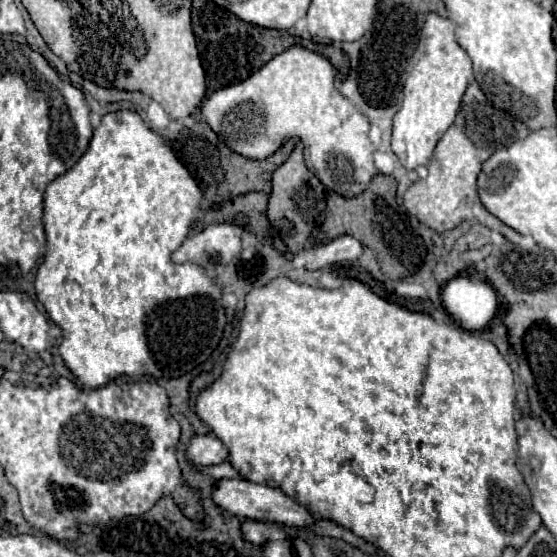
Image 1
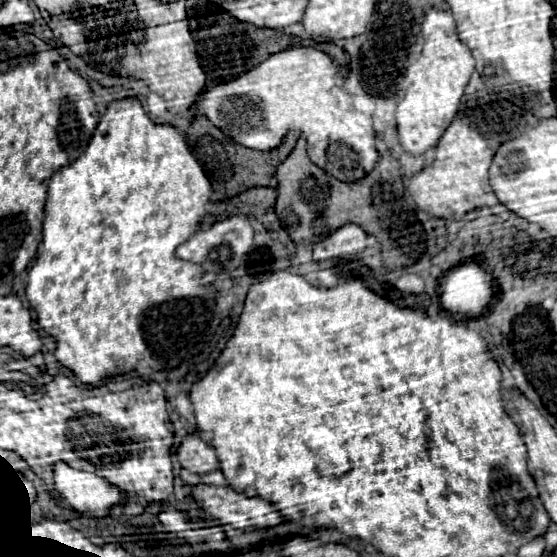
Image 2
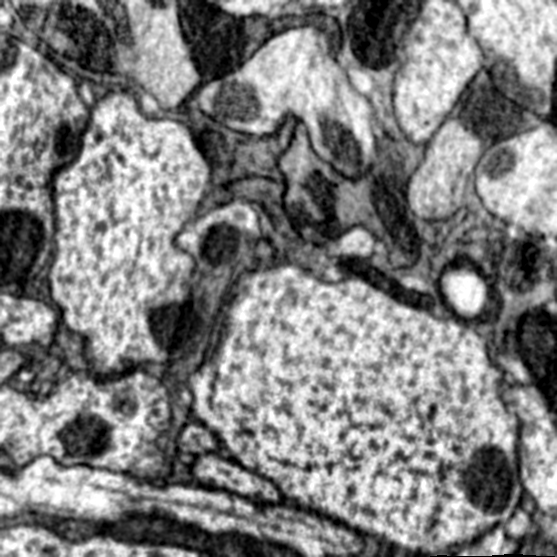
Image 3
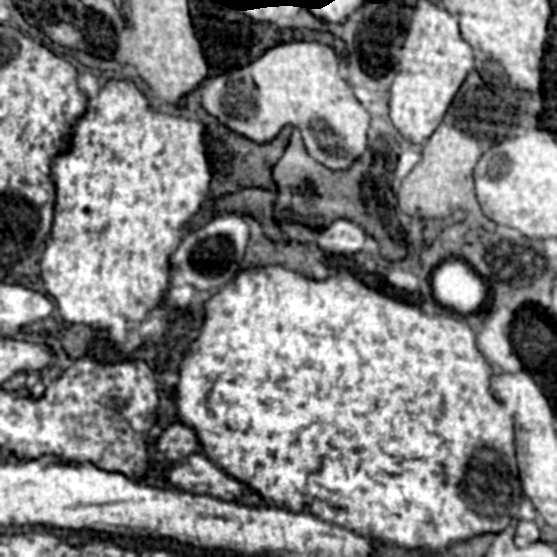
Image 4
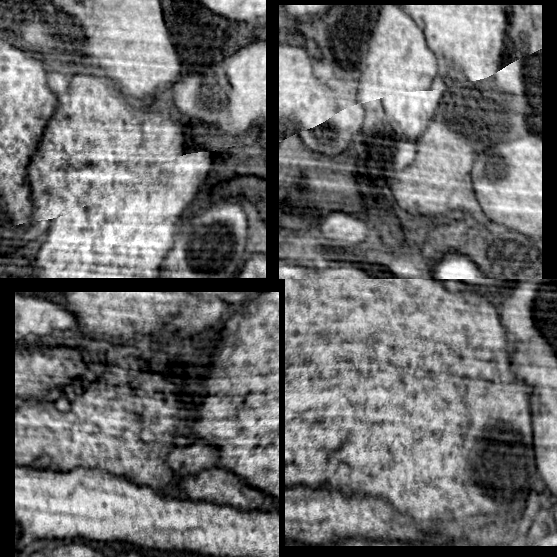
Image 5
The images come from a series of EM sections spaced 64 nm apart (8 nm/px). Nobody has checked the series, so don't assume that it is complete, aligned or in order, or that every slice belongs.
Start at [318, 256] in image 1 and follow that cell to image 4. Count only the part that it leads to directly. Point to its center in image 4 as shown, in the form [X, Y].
[342, 237]

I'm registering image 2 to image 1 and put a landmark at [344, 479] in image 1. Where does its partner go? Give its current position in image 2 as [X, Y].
[350, 486]

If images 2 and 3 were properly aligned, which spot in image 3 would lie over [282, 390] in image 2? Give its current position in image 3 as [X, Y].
[283, 379]

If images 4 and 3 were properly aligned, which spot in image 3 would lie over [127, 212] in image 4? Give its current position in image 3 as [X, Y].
[132, 205]

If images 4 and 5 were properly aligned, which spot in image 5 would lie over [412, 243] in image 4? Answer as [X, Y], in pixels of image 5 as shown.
[414, 239]

